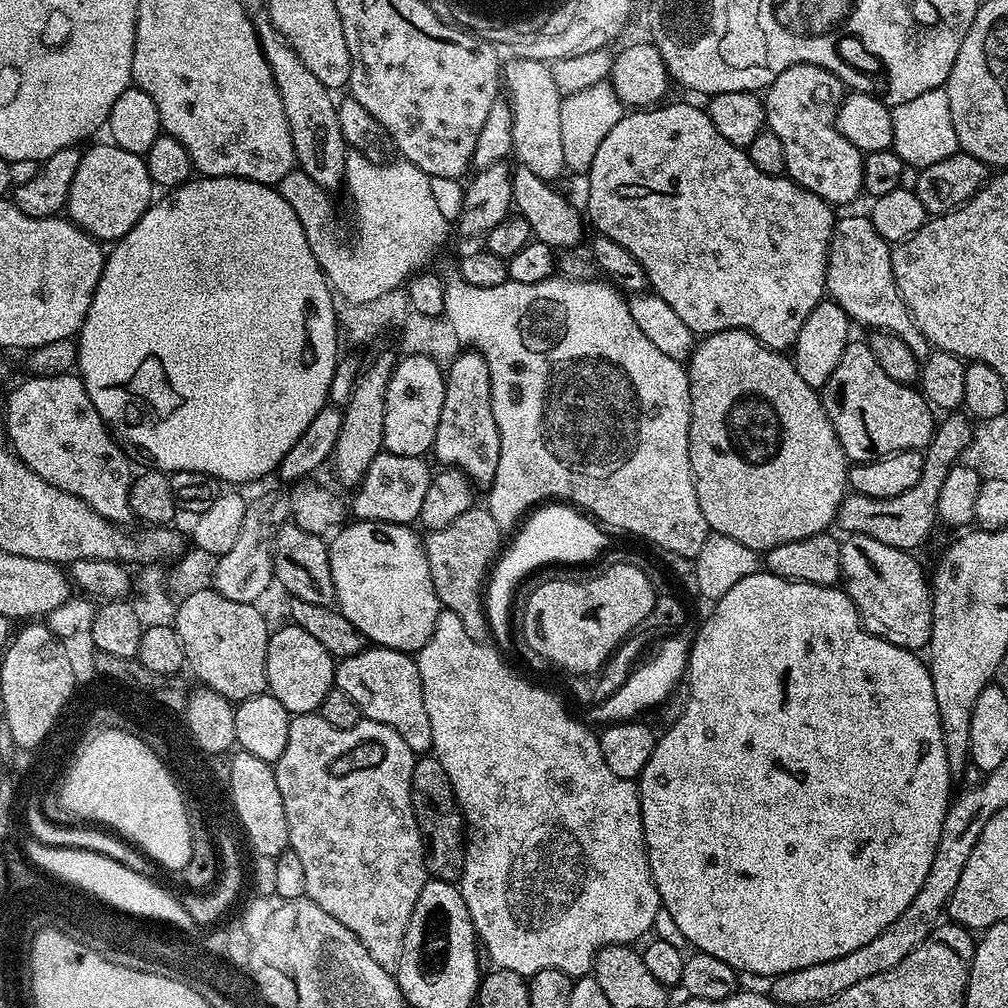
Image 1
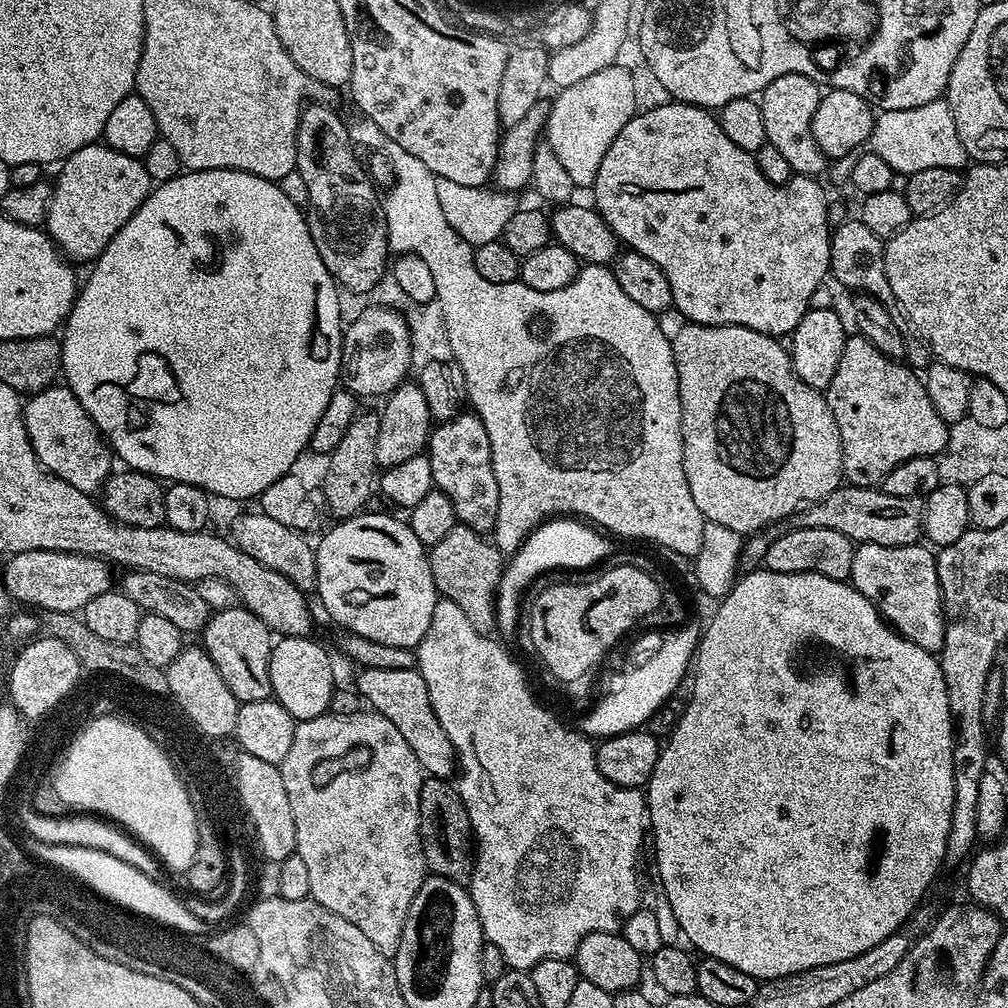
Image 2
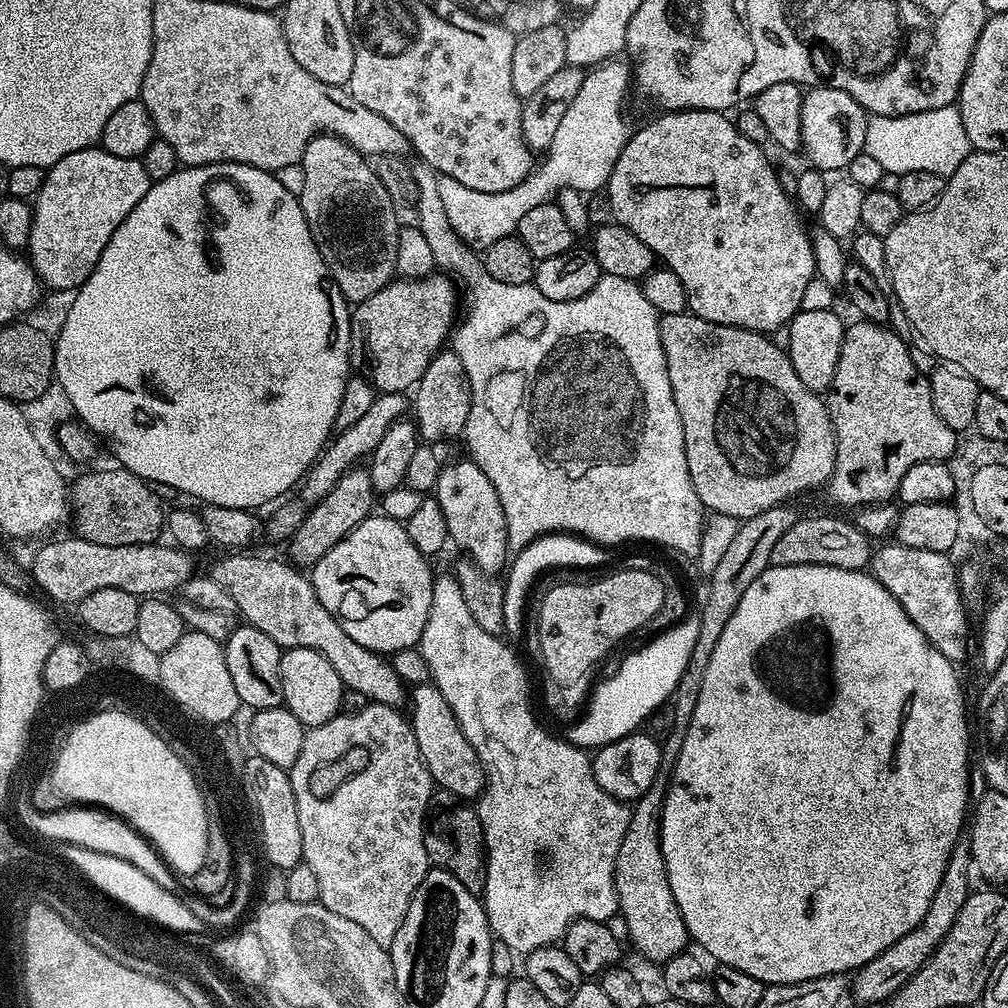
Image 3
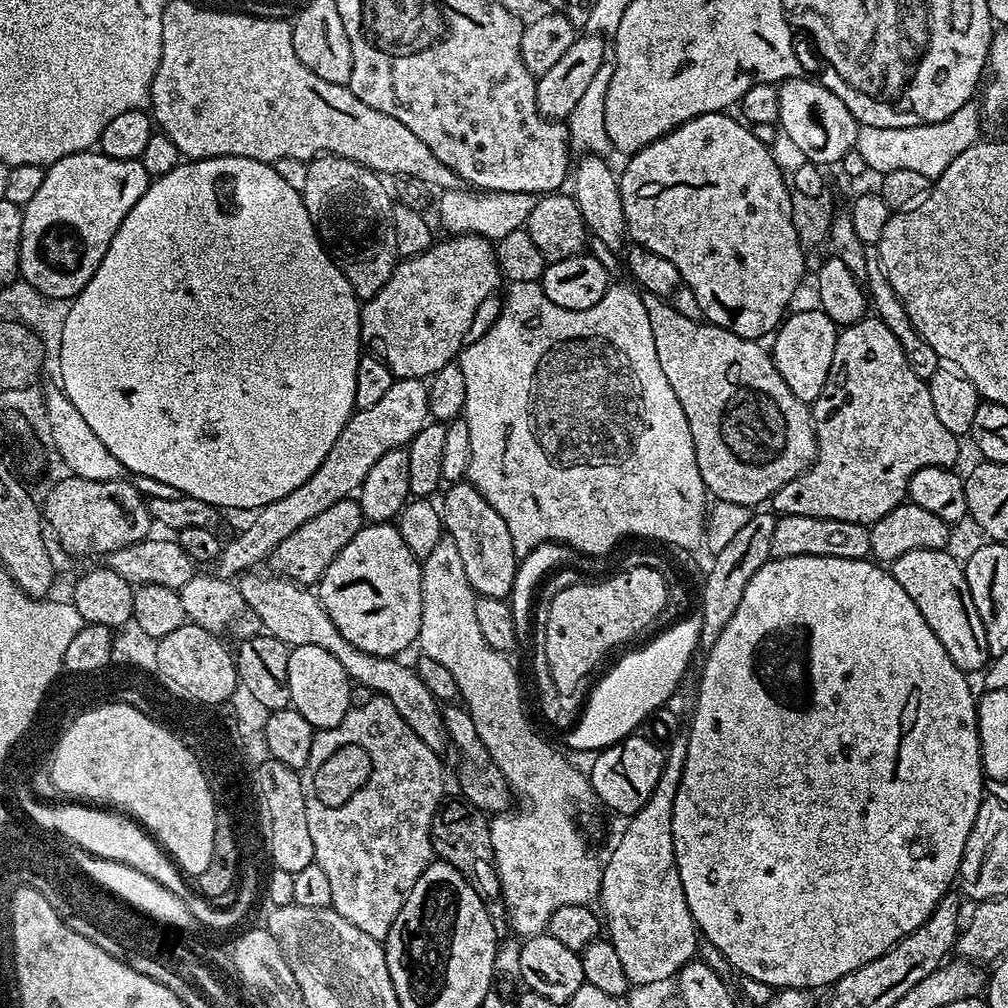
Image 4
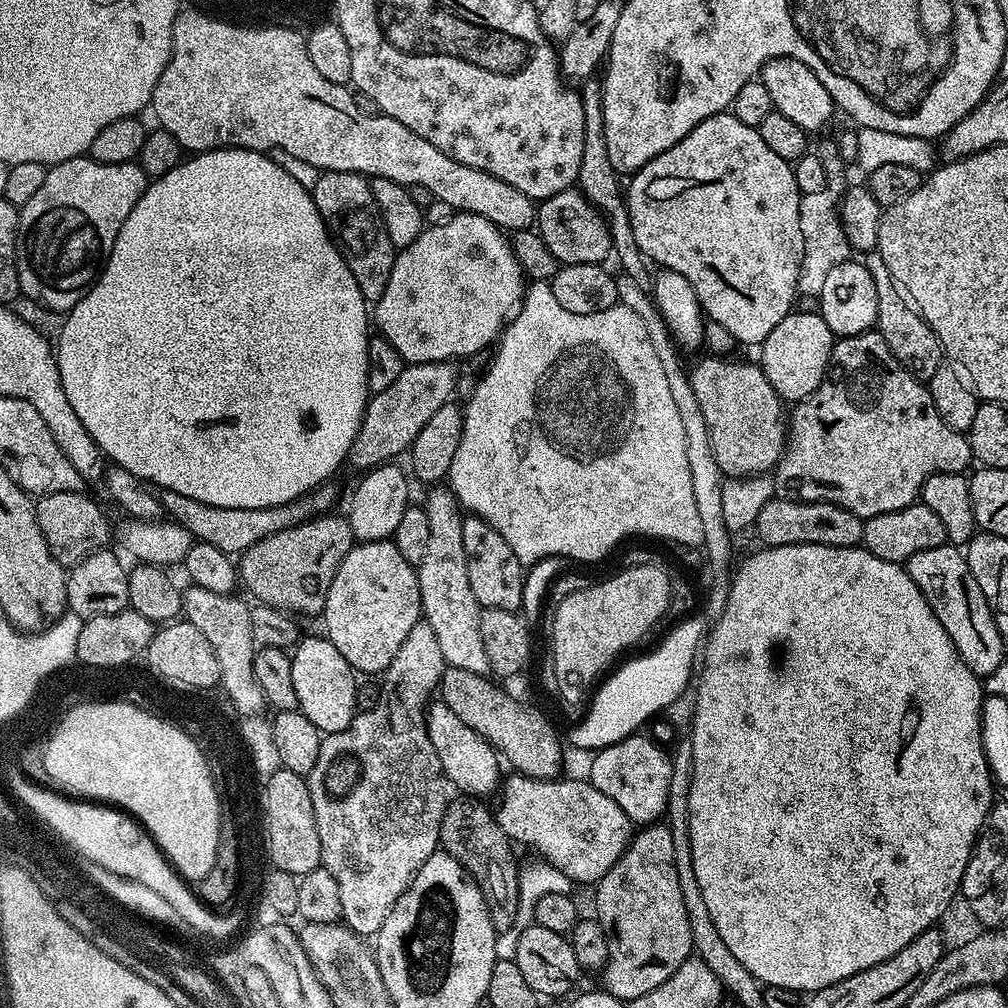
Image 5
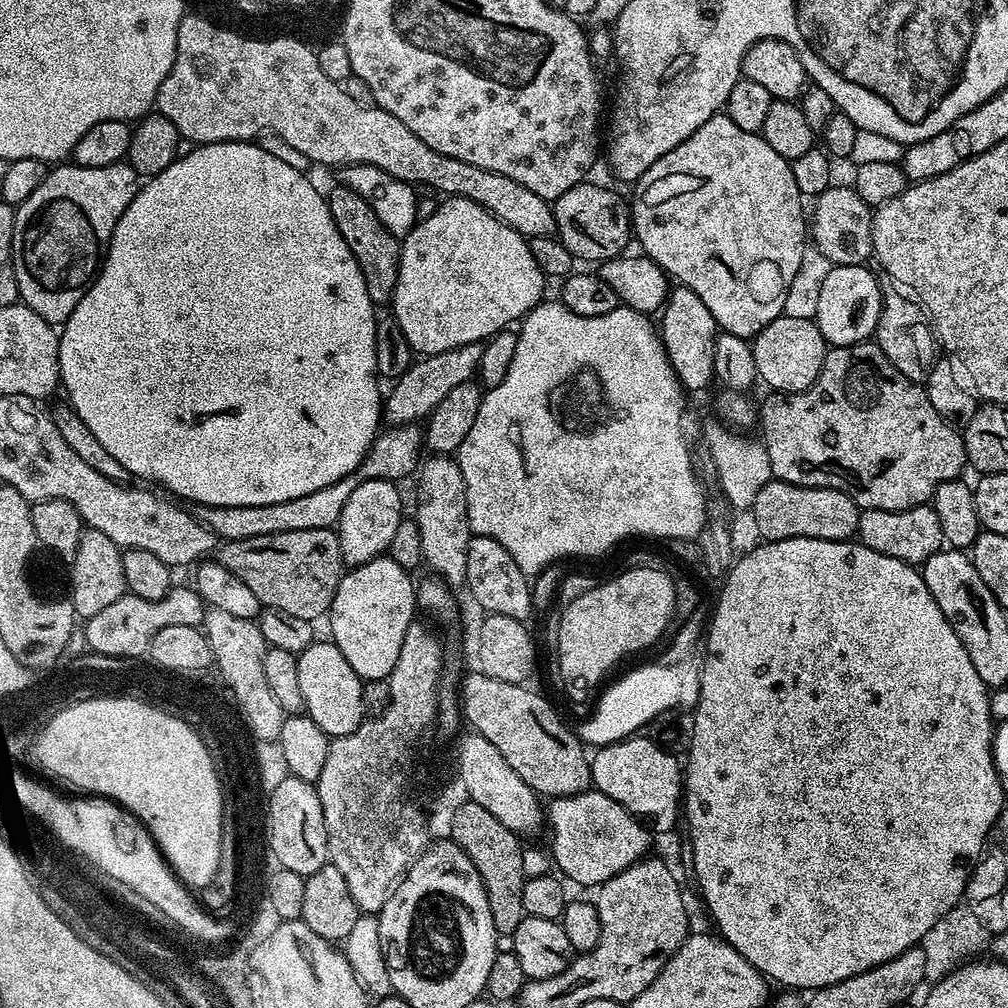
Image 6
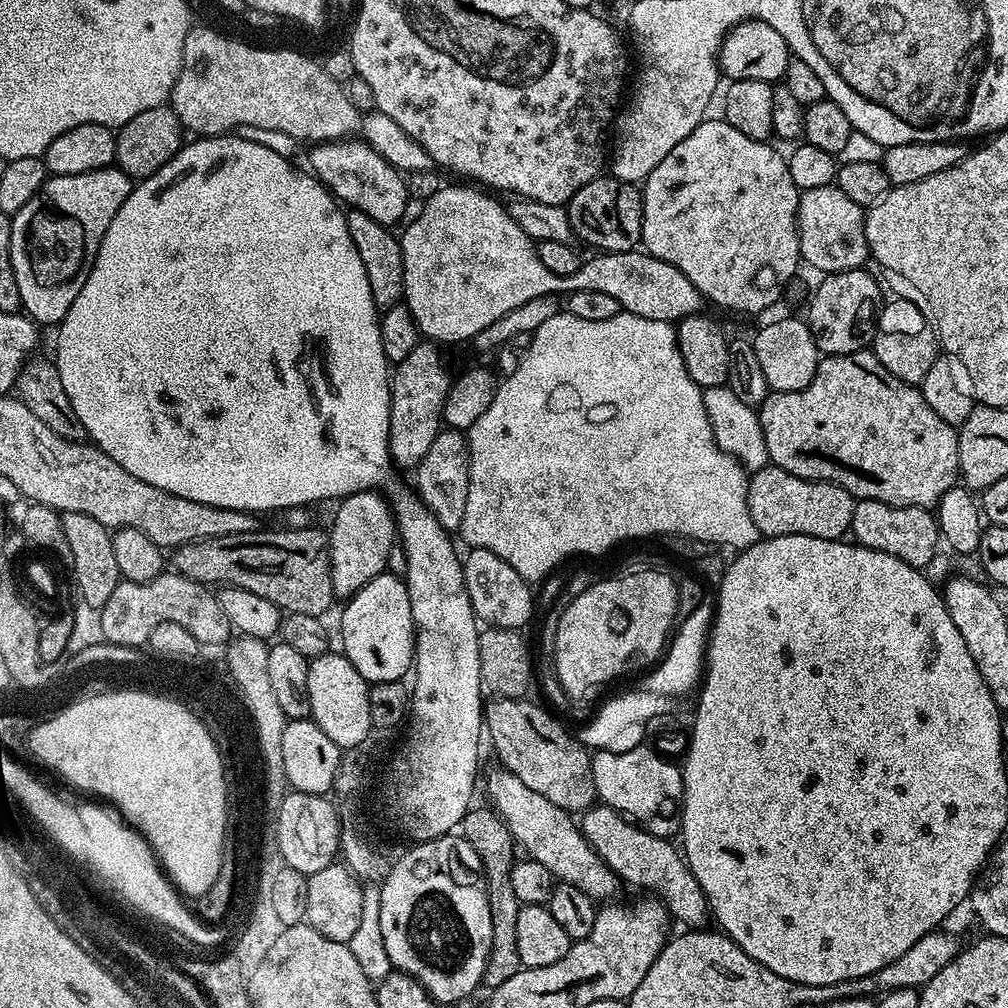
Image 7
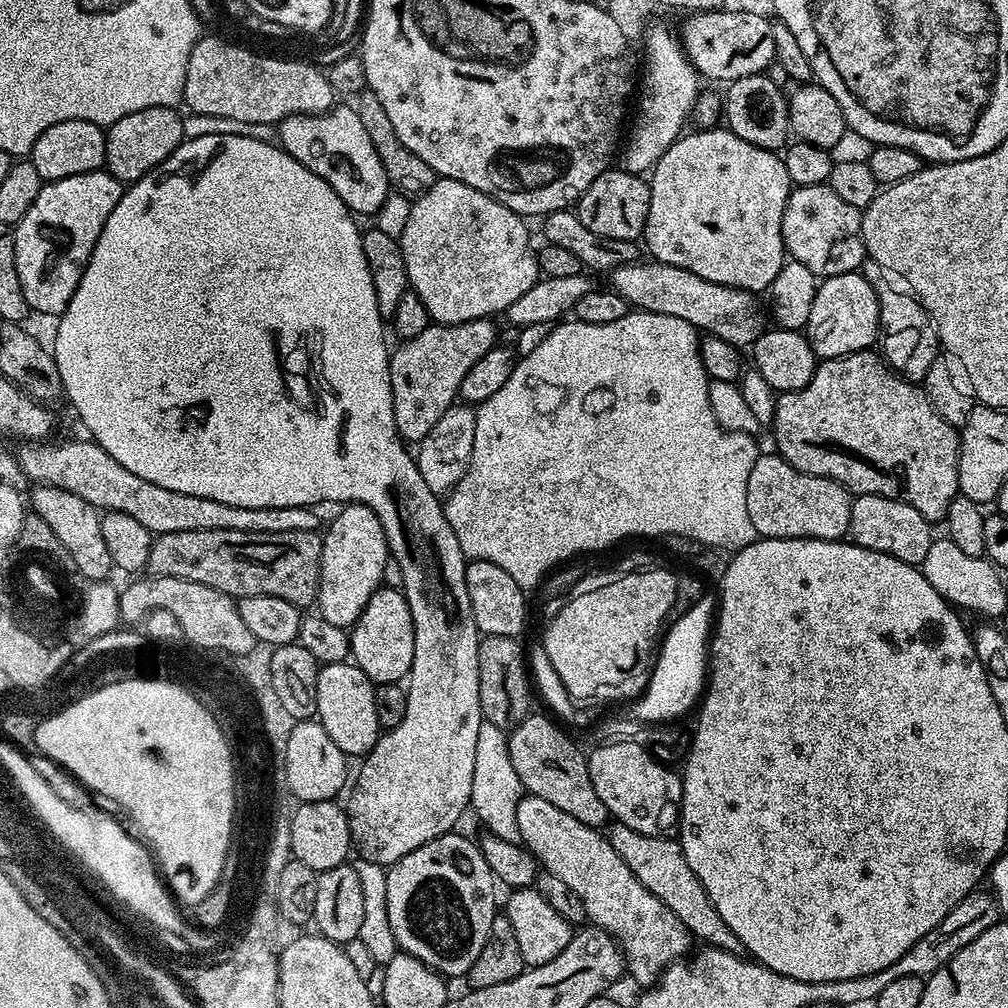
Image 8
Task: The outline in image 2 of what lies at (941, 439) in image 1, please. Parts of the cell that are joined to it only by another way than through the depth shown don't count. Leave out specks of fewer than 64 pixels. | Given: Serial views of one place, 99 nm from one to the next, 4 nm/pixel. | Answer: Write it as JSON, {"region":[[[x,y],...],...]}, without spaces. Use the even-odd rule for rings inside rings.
{"region":[[[841,486],[816,504],[800,509],[791,517],[793,528],[821,528],[838,530],[846,534],[856,544],[873,544],[874,546],[910,546],[921,539],[924,531],[924,500],[919,496],[898,498],[886,494],[879,487],[854,488]]]}

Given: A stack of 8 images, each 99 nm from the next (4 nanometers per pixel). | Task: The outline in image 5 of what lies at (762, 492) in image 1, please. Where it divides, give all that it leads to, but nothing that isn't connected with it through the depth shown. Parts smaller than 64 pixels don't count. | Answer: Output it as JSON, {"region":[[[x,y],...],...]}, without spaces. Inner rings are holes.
{"region":[[[711,354],[705,357],[692,370],[690,368],[687,375],[694,390],[694,398],[698,398],[698,406],[702,408],[702,418],[706,418],[706,430],[710,430],[710,446],[714,450],[714,458],[721,473],[728,478],[760,478],[771,473],[780,461],[786,443],[786,408],[780,395],[776,393],[774,386],[770,386],[759,363],[747,364],[744,360]]]}

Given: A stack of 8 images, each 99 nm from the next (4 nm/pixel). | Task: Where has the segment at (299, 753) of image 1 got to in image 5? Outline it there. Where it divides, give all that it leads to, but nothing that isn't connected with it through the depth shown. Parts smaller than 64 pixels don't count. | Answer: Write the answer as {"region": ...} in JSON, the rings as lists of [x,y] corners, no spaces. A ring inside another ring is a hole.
{"region":[[[422,618],[410,629],[410,634],[406,634],[406,642],[402,642],[398,654],[394,654],[394,662],[390,662],[390,666],[382,673],[379,681],[380,697],[376,705],[365,712],[357,711],[346,730],[329,732],[321,739],[318,754],[332,752],[334,756],[344,748],[352,750],[354,742],[372,742],[372,760],[376,760],[376,756],[380,756],[382,760],[382,768],[378,772],[380,778],[376,778],[374,770],[372,780],[376,784],[368,784],[374,792],[374,810],[368,812],[346,808],[362,800],[358,796],[366,796],[364,790],[356,792],[356,796],[336,806],[326,806],[328,802],[320,802],[318,796],[322,794],[316,792],[316,778],[320,776],[316,772],[322,772],[324,756],[318,756],[318,762],[314,762],[314,770],[310,770],[306,777],[310,798],[314,802],[314,820],[318,822],[318,838],[322,842],[322,867],[330,870],[330,874],[334,874],[338,882],[343,923],[361,938],[375,937],[382,922],[390,918],[390,910],[394,910],[398,898],[404,896],[404,891],[418,874],[418,870],[422,870],[426,858],[430,858],[440,848],[440,823],[450,799],[450,785],[448,775],[442,770],[442,762],[438,762],[438,754],[430,742],[424,714],[434,693],[439,689],[445,667],[438,638],[435,637],[434,630],[430,630],[428,621]]]}

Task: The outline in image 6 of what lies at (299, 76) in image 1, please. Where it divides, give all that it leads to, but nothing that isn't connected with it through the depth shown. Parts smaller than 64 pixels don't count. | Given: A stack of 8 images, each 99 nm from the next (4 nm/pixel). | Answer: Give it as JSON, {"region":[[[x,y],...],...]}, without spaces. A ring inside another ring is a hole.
{"region":[[[341,186],[326,196],[328,209],[338,226],[338,234],[346,238],[346,246],[354,254],[358,266],[362,270],[362,278],[366,278],[366,294],[370,294],[372,303],[377,306],[387,305],[394,294],[394,286],[398,282],[398,266],[400,265],[401,241],[378,222],[378,214],[370,210],[370,202],[362,198],[353,188]]]}

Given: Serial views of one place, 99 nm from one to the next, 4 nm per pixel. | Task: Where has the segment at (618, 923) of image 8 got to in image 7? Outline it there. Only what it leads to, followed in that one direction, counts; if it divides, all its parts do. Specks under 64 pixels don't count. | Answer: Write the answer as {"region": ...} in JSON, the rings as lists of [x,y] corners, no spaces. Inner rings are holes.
{"region":[[[496,766],[492,772],[491,807],[503,818],[510,830],[513,841],[521,849],[524,848],[531,859],[542,862],[546,870],[557,881],[578,886],[587,896],[604,902],[622,888],[621,881],[612,873],[610,866],[602,862],[602,858],[590,846],[590,842],[580,831],[579,823],[573,813],[554,806],[547,798],[542,798],[530,786],[526,786],[519,778],[514,778],[507,768]]]}

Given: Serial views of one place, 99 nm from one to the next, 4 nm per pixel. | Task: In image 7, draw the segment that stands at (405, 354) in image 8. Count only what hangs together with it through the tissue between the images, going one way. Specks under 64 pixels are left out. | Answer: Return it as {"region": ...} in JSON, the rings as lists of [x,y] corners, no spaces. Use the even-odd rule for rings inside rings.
{"region":[[[421,342],[410,350],[402,362],[395,365],[390,376],[392,385],[392,409],[390,410],[390,430],[388,431],[388,449],[392,463],[397,469],[415,470],[426,458],[434,438],[442,430],[444,403],[448,393],[450,375],[440,365],[441,349],[432,342]]]}

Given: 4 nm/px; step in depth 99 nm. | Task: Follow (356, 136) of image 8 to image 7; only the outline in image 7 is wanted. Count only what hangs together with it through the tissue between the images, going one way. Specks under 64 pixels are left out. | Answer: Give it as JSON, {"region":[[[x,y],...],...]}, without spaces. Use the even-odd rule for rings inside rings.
{"region":[[[345,138],[317,144],[311,149],[307,167],[313,176],[349,209],[370,214],[374,222],[396,226],[401,223],[403,211],[408,206],[408,185],[405,177],[397,172],[386,158],[378,155],[360,138]]]}

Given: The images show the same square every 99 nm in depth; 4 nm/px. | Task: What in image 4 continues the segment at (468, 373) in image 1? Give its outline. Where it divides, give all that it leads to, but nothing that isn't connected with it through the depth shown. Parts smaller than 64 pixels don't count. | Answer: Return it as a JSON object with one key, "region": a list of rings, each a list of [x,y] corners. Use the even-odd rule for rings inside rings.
{"region":[[[461,482],[445,494],[442,515],[444,531],[451,536],[454,546],[458,546],[466,578],[477,597],[508,600],[514,590],[518,557],[514,542],[510,542],[510,530],[506,530],[506,522],[502,522],[502,514],[482,498],[473,484]]]}

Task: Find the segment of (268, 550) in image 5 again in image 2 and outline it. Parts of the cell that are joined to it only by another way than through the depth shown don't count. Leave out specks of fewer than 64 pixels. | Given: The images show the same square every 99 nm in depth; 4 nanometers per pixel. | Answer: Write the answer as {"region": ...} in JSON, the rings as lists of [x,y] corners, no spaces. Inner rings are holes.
{"region":[[[361,411],[350,422],[350,430],[346,430],[346,438],[338,442],[331,452],[330,470],[327,471],[322,485],[322,500],[336,518],[358,516],[369,507],[368,499],[378,488],[378,465],[376,463],[376,439],[380,425],[380,412]]]}

